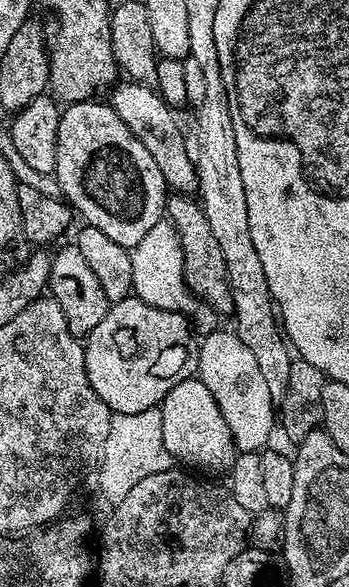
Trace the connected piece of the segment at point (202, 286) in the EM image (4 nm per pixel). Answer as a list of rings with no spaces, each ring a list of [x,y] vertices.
[[[171,194],[167,198],[166,219],[175,225],[181,238],[181,250],[185,258],[185,274],[187,287],[202,303],[207,304],[220,317],[227,318],[234,313],[233,294],[227,277],[225,254],[221,254],[221,246],[217,246],[217,238],[209,227],[209,218],[205,218],[205,210],[198,199],[187,194]]]

